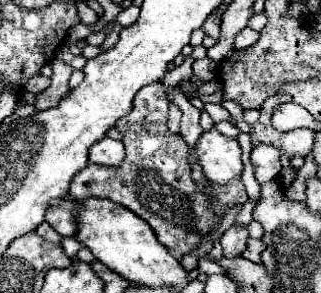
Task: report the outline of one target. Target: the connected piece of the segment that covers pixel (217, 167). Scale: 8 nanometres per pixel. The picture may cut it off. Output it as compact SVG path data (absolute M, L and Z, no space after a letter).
M216 129L202 133L198 139L200 165L214 185L226 185L242 173L242 149L236 139L230 139Z

